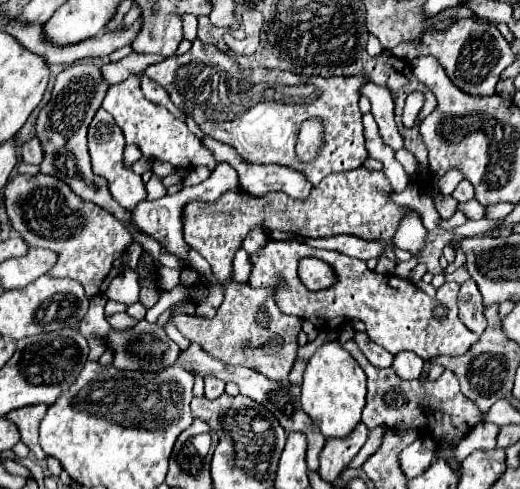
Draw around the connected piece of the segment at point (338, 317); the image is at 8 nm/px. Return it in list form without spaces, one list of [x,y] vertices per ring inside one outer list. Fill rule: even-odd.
[[[270,241],[258,255],[252,255],[252,261],[254,269],[248,283],[254,287],[274,289],[276,303],[282,313],[310,319],[321,331],[337,331],[342,323],[357,319],[366,325],[370,339],[388,349],[392,355],[414,351],[424,361],[438,355],[464,355],[478,341],[478,337],[474,337],[474,333],[470,333],[470,329],[466,329],[458,319],[458,283],[444,283],[438,289],[438,299],[430,299],[410,279],[370,271],[364,261],[326,249],[314,249],[300,241]],[[304,257],[316,257],[330,263],[338,275],[338,283],[322,291],[306,289],[298,279],[298,261]],[[436,301],[448,307],[448,317],[442,321],[432,315]]]

